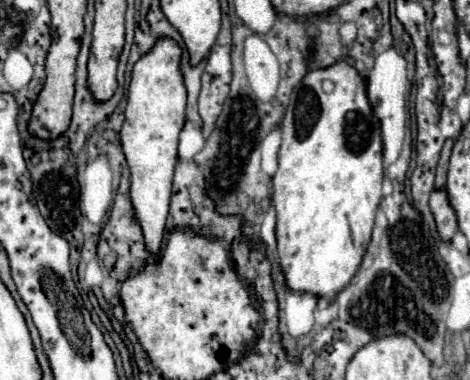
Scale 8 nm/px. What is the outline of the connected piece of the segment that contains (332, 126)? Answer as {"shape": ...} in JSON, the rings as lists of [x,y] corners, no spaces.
{"shape":[[[338,60],[328,68],[308,70],[294,88],[282,120],[282,146],[278,172],[272,178],[272,204],[276,208],[276,238],[280,266],[286,284],[294,292],[334,298],[356,274],[372,236],[374,216],[382,198],[382,136],[380,122],[366,94],[362,74],[348,62]]]}

